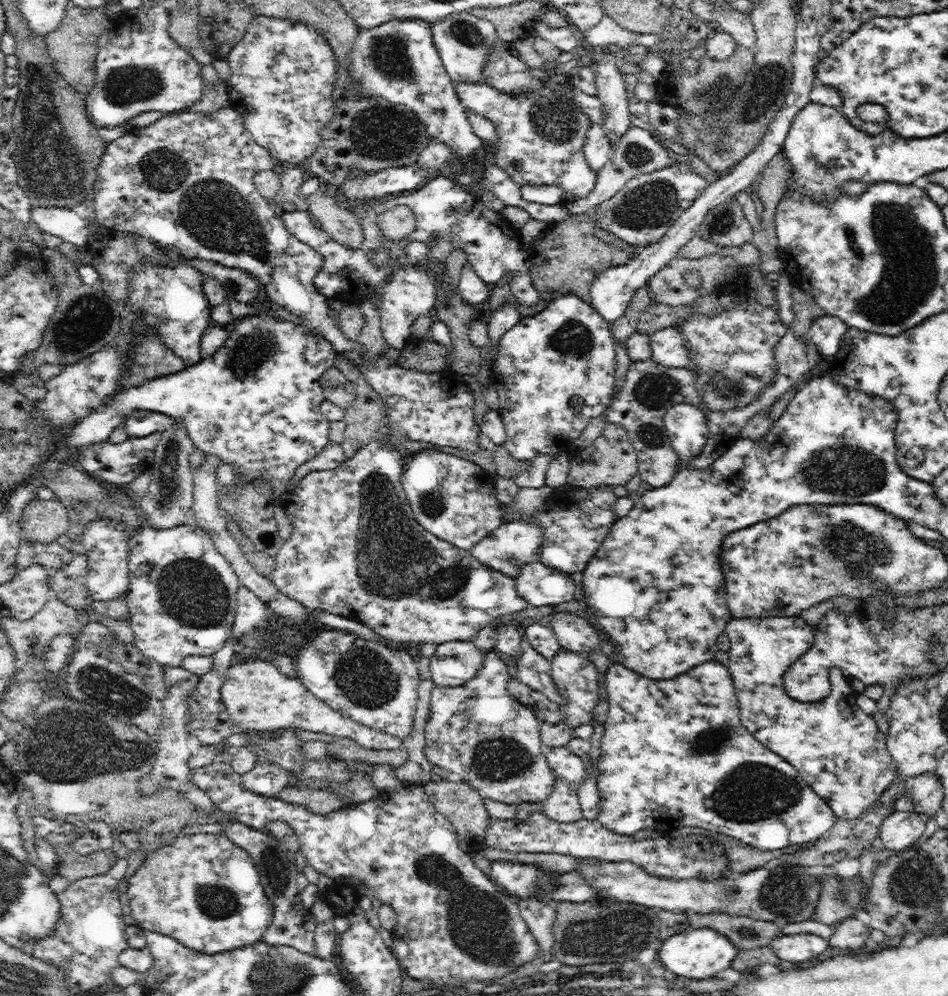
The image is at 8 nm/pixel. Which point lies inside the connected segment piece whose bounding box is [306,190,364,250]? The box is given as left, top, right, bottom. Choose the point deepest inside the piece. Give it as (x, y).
(340, 222)

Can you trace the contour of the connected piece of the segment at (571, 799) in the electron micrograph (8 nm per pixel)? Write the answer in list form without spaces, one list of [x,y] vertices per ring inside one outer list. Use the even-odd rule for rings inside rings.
[[[560,781],[558,783],[558,785],[554,786],[548,801],[542,804],[544,815],[559,823],[580,820],[583,816],[578,800],[577,787],[561,784]]]

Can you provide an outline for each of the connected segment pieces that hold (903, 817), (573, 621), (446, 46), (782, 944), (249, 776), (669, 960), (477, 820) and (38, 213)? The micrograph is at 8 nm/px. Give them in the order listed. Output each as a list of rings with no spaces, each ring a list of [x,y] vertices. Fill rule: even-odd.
[[[915,810],[888,814],[879,828],[878,845],[900,852],[924,834],[926,818]]]
[[[555,613],[551,615],[550,626],[564,649],[581,654],[601,650],[600,637],[584,617],[574,613]]]
[[[470,12],[451,15],[447,20],[434,23],[431,26],[433,42],[436,51],[440,55],[445,71],[453,84],[484,83],[483,69],[494,53],[495,41],[497,40],[496,30],[492,22],[486,19],[476,18]]]
[[[811,933],[783,934],[770,942],[771,949],[780,960],[806,962],[829,947],[828,940]]]
[[[259,762],[246,774],[241,775],[243,785],[252,792],[266,797],[276,797],[289,784],[288,771],[272,765]]]
[[[708,927],[688,928],[684,932],[678,932],[674,936],[666,938],[658,950],[658,956],[663,967],[672,970],[674,974],[680,974],[684,978],[704,980],[712,978],[718,972],[730,968],[732,960],[736,958],[737,948],[730,942],[730,939],[717,930]]]
[[[442,779],[439,782],[428,781],[423,785],[434,808],[446,818],[456,831],[458,844],[464,852],[478,853],[486,847],[485,836],[491,816],[485,807],[485,802],[480,793],[464,780],[453,782]]]
[[[31,207],[31,220],[44,233],[72,242],[77,247],[86,246],[90,241],[90,230],[86,219],[81,218],[72,207]]]

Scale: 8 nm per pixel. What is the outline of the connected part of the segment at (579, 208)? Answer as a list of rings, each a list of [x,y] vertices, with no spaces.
[[[631,125],[616,142],[611,157],[606,164],[597,172],[596,184],[588,196],[584,198],[575,198],[573,201],[566,201],[564,205],[568,208],[570,215],[588,213],[588,211],[602,201],[608,200],[613,194],[616,194],[622,187],[638,174],[650,174],[654,170],[666,168],[676,155],[676,152],[662,142],[656,135],[650,134],[648,130],[638,126]]]

